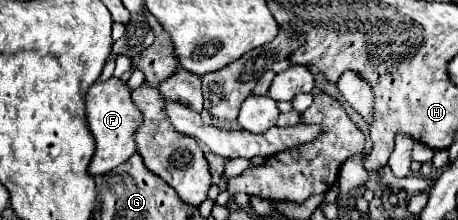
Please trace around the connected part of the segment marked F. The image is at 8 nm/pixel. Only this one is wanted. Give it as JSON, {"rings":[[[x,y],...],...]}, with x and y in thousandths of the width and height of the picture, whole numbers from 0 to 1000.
{"rings":[[[238,359],[238,368],[212,368],[190,414],[190,550],[194,586],[207,623],[212,677],[194,750],[199,795],[229,795],[255,750],[273,741],[295,695],[295,595],[312,550],[312,514],[295,486],[286,450],[286,405],[264,359]]]}

